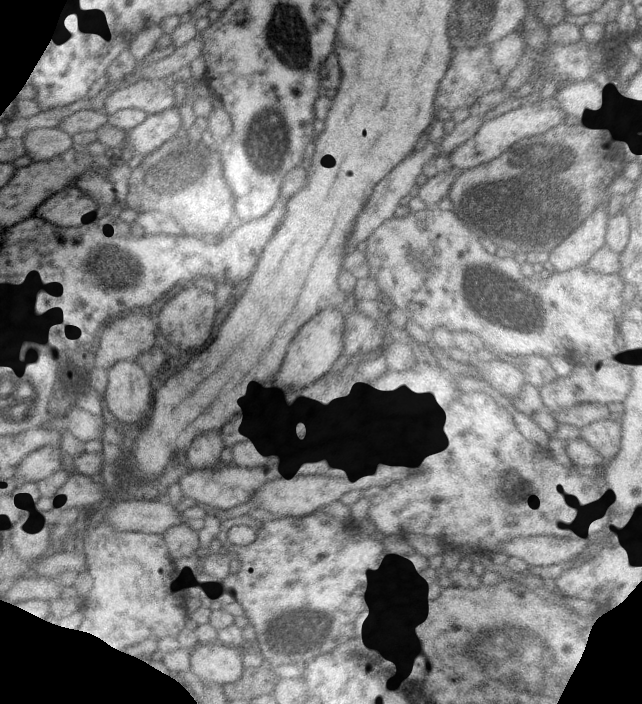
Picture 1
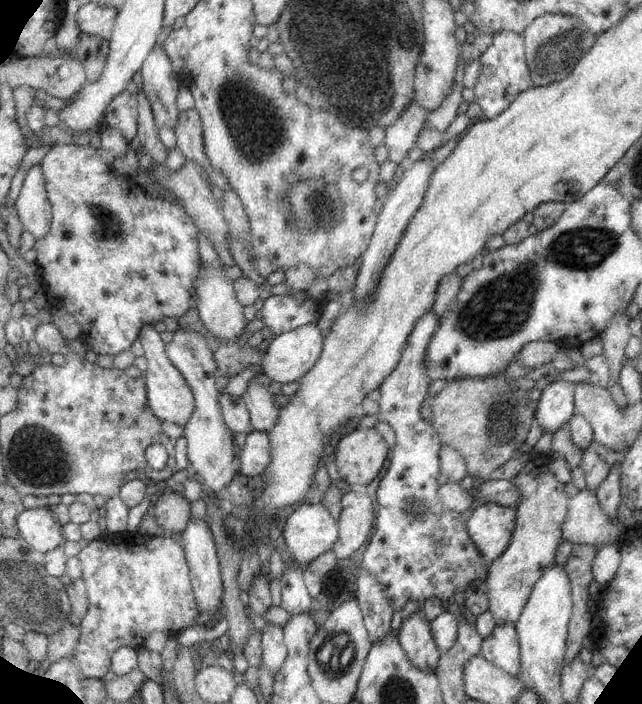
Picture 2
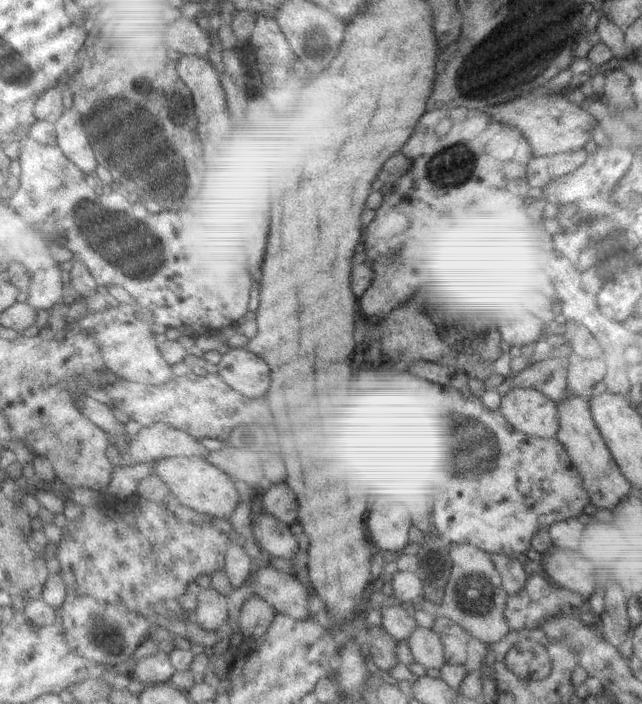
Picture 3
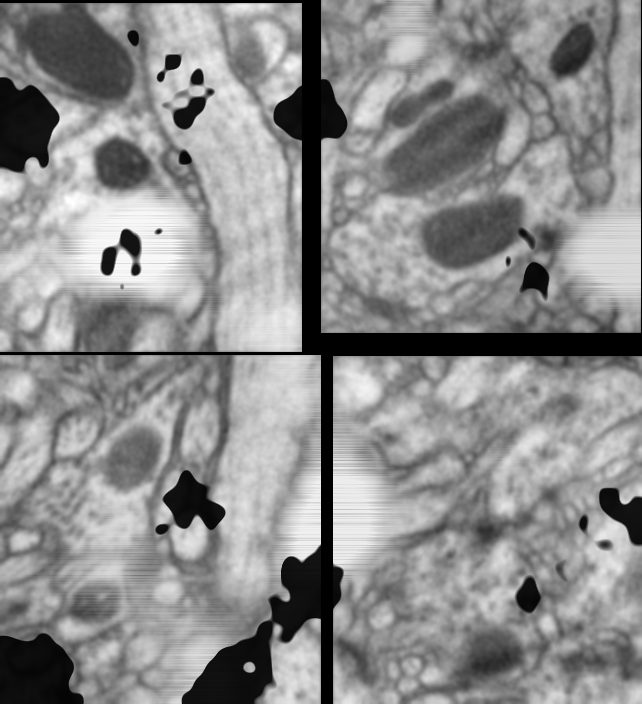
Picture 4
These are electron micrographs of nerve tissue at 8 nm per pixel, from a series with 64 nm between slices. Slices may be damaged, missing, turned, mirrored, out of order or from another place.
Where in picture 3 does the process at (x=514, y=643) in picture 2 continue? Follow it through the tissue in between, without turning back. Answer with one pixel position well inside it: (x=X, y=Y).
(x=633, y=518)

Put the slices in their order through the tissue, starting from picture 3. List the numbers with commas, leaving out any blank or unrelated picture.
3, 4, 1, 2

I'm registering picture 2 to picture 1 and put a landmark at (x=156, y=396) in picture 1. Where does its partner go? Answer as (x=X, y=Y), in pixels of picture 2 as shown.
(x=304, y=500)

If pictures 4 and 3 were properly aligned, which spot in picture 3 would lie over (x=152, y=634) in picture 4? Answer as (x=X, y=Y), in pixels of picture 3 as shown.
(x=416, y=627)

